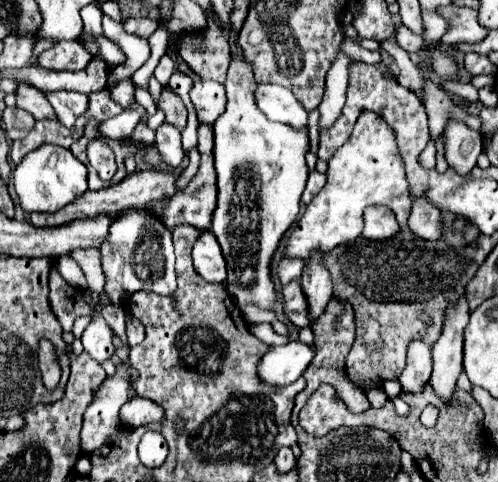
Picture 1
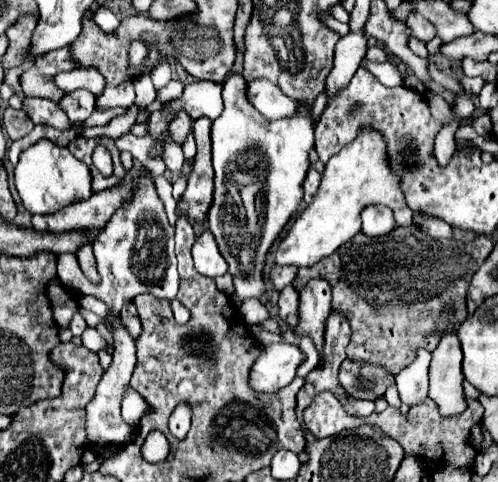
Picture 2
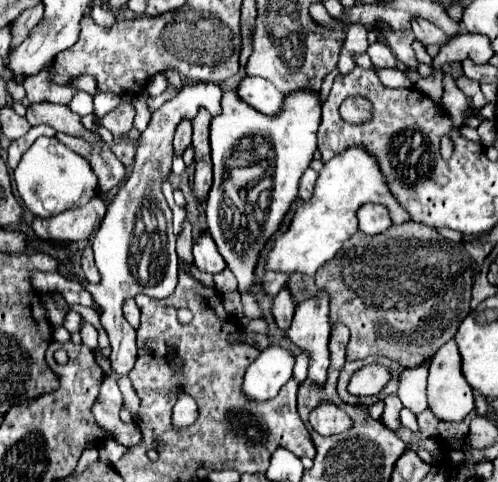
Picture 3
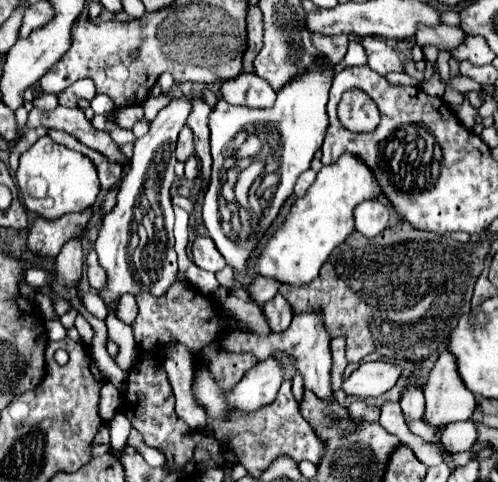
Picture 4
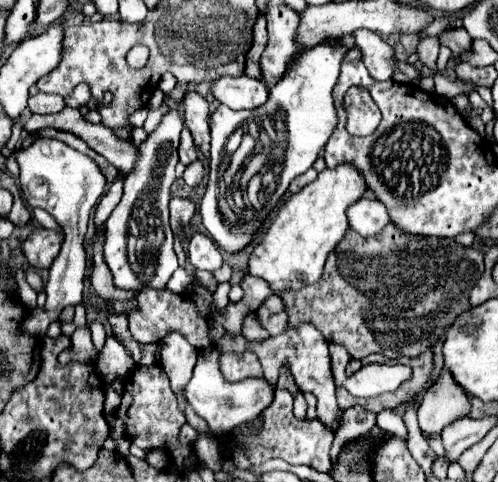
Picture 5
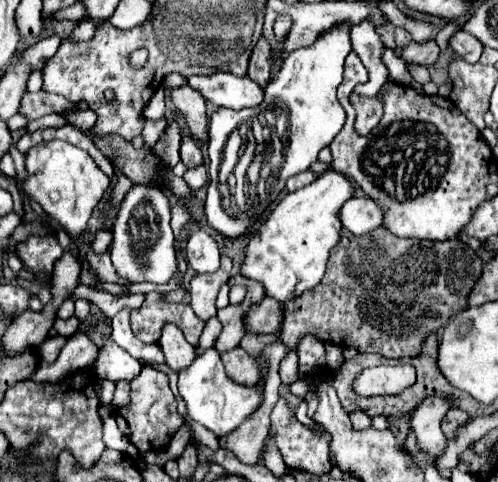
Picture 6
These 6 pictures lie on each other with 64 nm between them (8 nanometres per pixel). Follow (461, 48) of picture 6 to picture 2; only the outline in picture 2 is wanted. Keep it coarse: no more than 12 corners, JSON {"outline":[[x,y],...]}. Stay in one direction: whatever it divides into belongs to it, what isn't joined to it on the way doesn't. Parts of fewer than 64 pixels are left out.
{"outline":[[418,12],[408,16],[412,36],[430,42],[436,28]]}

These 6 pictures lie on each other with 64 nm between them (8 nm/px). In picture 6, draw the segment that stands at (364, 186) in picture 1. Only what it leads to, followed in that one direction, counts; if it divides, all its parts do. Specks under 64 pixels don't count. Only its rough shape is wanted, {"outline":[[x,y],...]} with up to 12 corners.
{"outline":[[350,180],[286,194],[240,274],[280,304],[314,288],[340,240]]}

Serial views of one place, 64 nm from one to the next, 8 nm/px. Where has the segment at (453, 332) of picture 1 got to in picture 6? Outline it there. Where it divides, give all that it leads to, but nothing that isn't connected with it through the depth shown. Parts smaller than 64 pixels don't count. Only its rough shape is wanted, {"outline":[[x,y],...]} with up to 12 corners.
{"outline":[[424,400],[410,414],[416,444],[436,466],[448,440],[448,400]]}

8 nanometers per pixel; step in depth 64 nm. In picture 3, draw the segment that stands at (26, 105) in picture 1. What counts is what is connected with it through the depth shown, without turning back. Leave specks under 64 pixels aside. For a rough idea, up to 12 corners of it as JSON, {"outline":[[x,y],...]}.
{"outline":[[52,102],[30,104],[26,120],[48,124],[58,132],[102,142],[96,130],[84,128],[82,116]]}

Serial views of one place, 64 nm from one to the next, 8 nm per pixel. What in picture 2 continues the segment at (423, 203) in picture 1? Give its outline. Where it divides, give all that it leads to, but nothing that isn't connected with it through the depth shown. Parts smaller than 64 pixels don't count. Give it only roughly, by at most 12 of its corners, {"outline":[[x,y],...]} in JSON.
{"outline":[[414,214],[430,236],[452,238],[452,228],[438,220]]}

